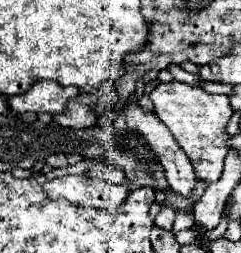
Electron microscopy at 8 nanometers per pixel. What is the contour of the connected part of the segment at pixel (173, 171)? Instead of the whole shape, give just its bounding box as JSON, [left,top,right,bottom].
[113,103,196,197]

